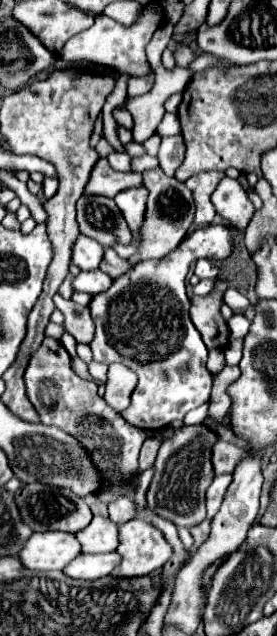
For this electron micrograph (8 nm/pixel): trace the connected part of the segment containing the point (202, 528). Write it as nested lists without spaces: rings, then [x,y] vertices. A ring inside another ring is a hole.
[[[205,520],[205,522],[197,524],[197,526],[191,526],[189,530],[191,530],[191,536],[193,536],[193,540],[195,540],[195,544],[193,544],[193,548],[191,548],[191,552],[193,552],[193,550],[207,538],[207,534],[209,534],[209,522]]]

